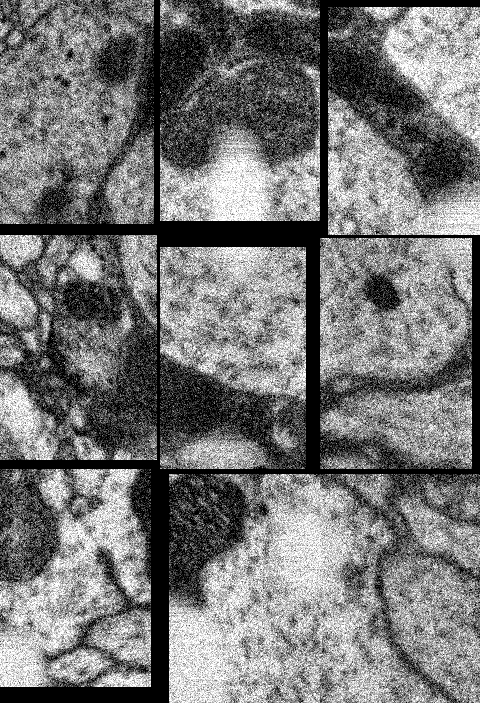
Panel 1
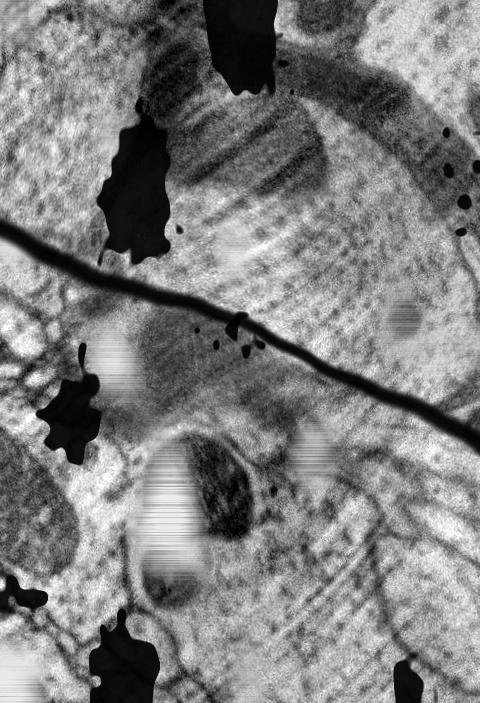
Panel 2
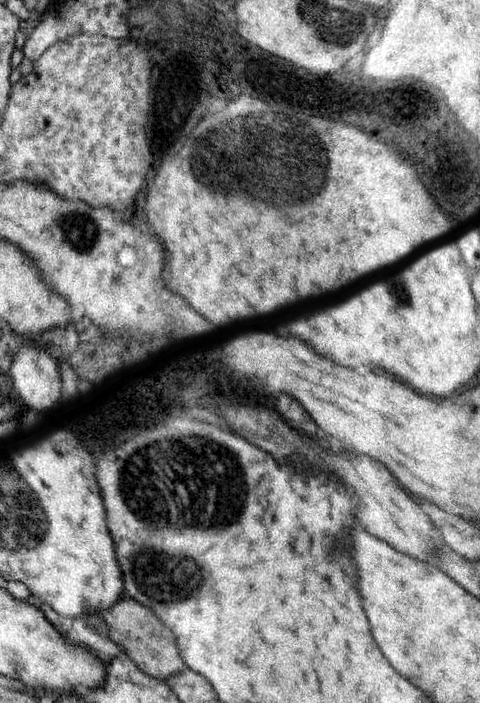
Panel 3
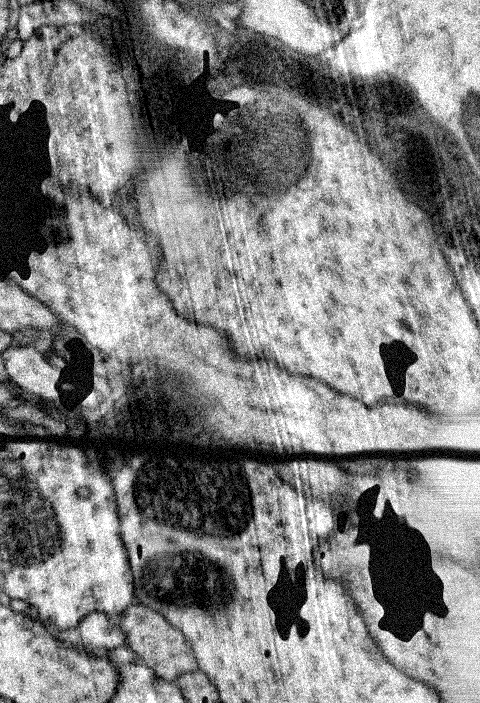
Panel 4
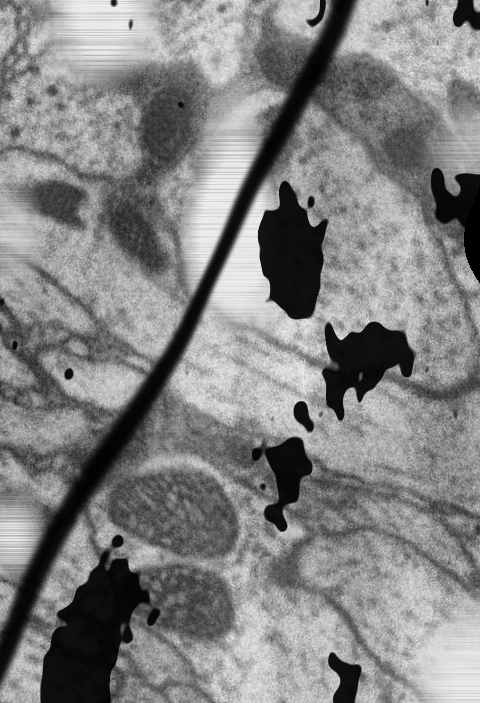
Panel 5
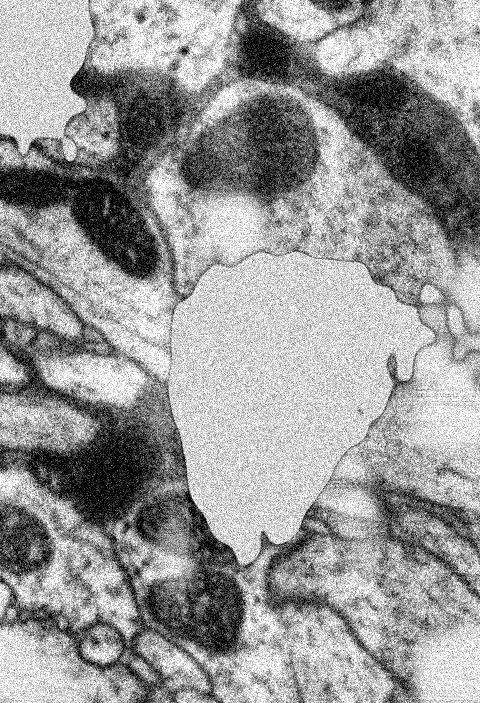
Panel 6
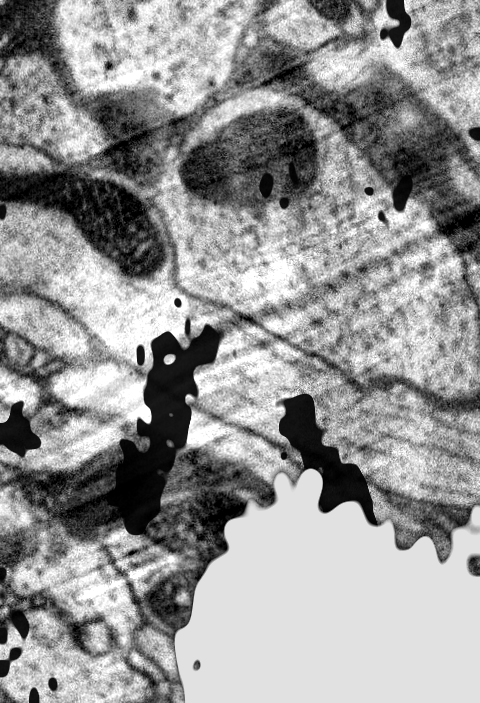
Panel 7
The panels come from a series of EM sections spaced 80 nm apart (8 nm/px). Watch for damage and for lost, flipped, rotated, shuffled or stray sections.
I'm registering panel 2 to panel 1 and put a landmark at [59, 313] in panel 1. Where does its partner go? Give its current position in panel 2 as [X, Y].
[64, 327]

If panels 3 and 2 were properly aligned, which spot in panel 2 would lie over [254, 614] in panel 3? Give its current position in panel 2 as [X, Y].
[258, 634]

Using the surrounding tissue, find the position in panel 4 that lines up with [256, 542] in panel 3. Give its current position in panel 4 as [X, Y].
[256, 548]

